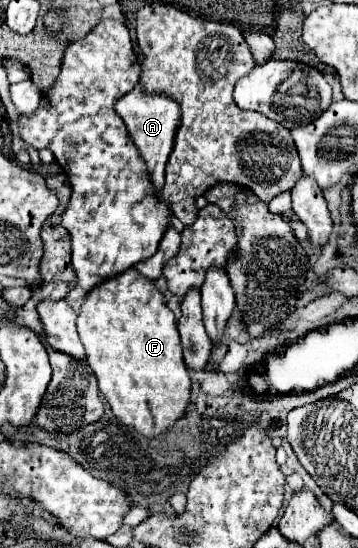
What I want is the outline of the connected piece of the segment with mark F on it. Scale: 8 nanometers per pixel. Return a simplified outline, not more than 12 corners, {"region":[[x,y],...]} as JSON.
{"region":[[134,267],[88,291],[86,361],[150,439],[184,415],[174,313]]}

